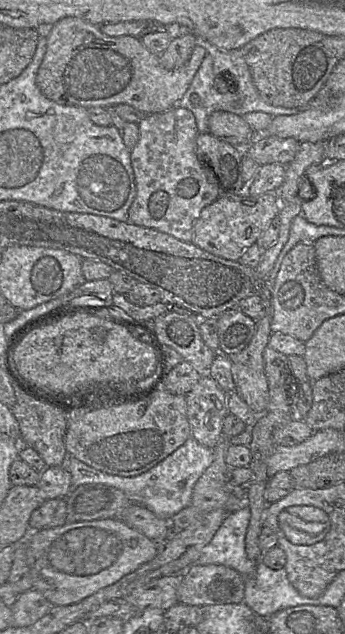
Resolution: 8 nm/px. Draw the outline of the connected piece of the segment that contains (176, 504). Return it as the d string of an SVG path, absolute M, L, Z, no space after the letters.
M192 436L186 442L148 471L132 477L107 474L96 470L73 456L68 456L65 469L70 473L72 486L82 484L105 484L123 491L133 503L141 504L156 516L170 520L172 516L191 505L195 483L211 465L213 449L198 443Z

